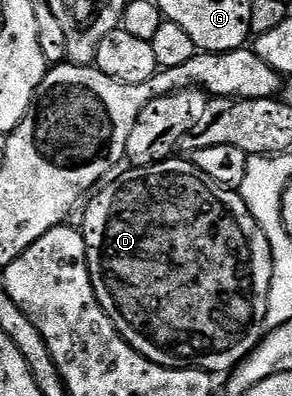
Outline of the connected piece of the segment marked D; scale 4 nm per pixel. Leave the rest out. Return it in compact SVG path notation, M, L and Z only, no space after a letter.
M175 156L169 158L167 162L151 166L135 166L127 171L127 174L120 175L115 182L107 181L93 195L95 198L91 197L85 203L85 206L87 205L86 215L83 216L82 223L80 223L80 229L86 241L86 259L96 296L100 300L104 312L108 312L112 324L118 329L123 340L148 360L171 368L197 368L214 376L222 373L225 375L239 362L243 362L258 347L259 342L267 333L266 313L274 279L272 248L268 244L260 224L256 224L252 212L248 212L241 193L237 189L212 180L212 176L204 176L204 172L200 172L200 168L196 168L193 160L186 159L185 162L181 156Z

